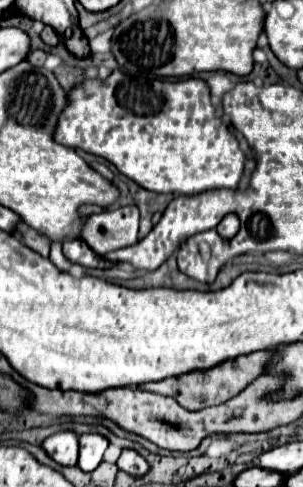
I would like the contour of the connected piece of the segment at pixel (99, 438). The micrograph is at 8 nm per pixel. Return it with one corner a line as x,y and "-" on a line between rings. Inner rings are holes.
85,433
79,437
79,461
77,465
83,471
93,471
103,461
103,453
109,447
109,441
99,433

